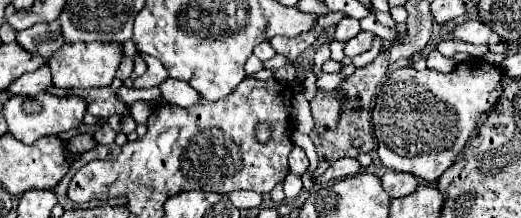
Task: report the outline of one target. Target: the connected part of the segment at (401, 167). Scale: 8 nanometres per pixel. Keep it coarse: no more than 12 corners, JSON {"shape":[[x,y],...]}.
{"shape":[[394,70],[380,162],[436,182],[502,94],[502,70]]}

